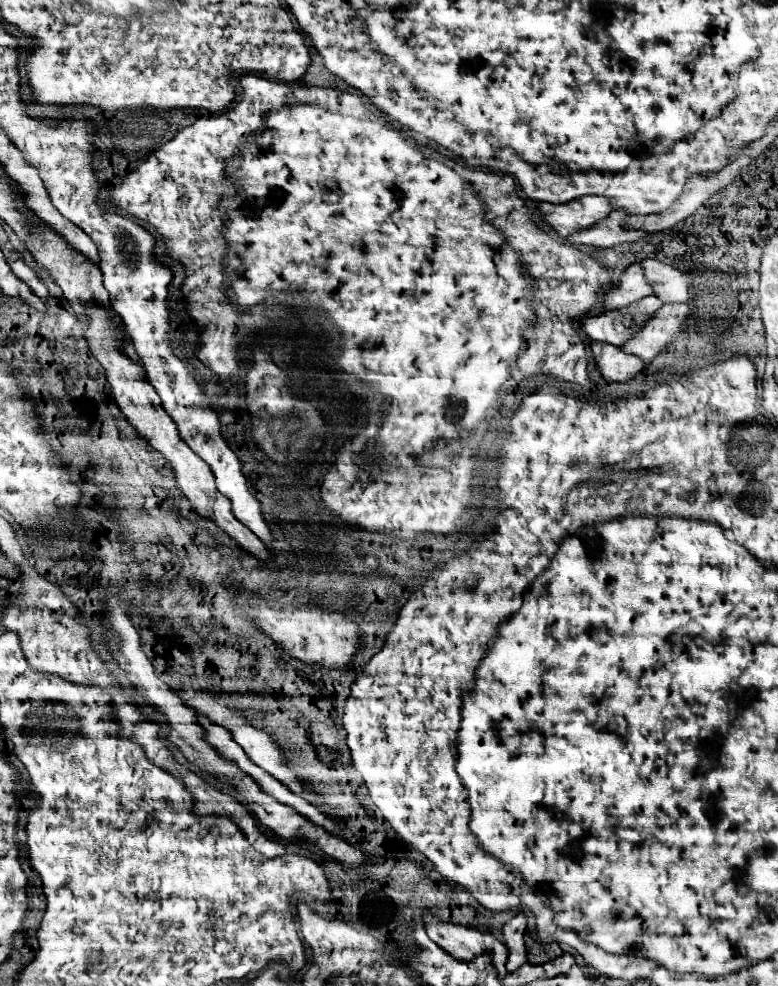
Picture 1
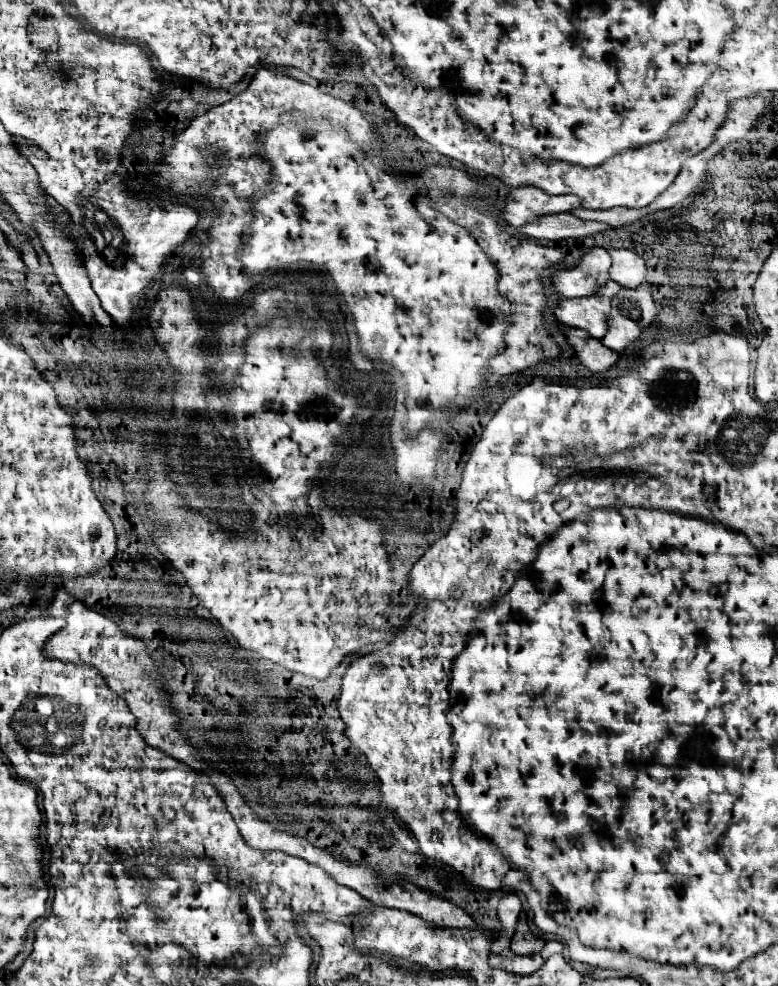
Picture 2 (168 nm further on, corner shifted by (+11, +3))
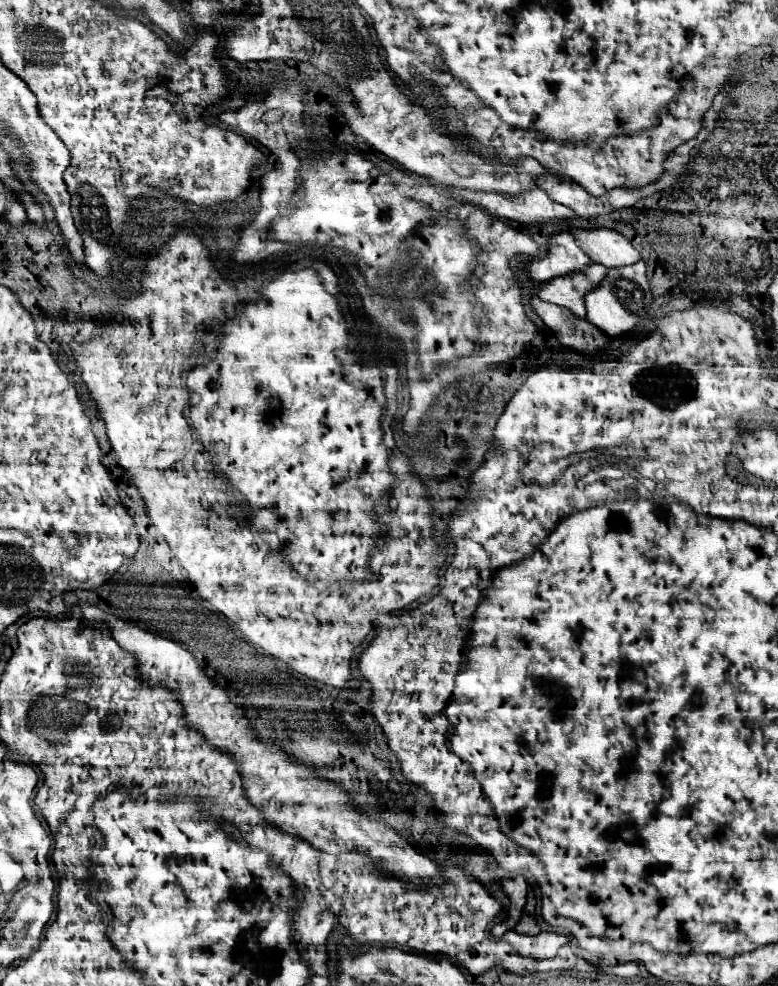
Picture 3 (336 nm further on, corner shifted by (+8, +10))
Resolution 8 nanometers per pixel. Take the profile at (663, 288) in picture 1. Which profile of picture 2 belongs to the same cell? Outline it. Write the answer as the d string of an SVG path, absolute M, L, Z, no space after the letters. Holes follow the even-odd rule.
M611 249L609 255L613 257L613 281L621 287L637 289L645 283L645 261L633 251L627 249Z

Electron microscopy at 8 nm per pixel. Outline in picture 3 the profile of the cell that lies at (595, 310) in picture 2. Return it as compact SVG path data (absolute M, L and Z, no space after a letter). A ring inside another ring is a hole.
M590 264L580 272L572 272L566 276L556 276L538 288L538 298L544 302L552 302L564 308L570 308L576 316L586 318L584 294L600 284L608 270L600 264Z

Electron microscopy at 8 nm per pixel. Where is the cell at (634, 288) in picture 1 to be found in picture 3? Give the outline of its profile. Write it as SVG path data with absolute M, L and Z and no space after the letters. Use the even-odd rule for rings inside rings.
M558 232L550 236L548 252L540 260L524 264L524 270L534 282L546 282L568 272L578 272L592 264L592 260L576 246L570 232Z

